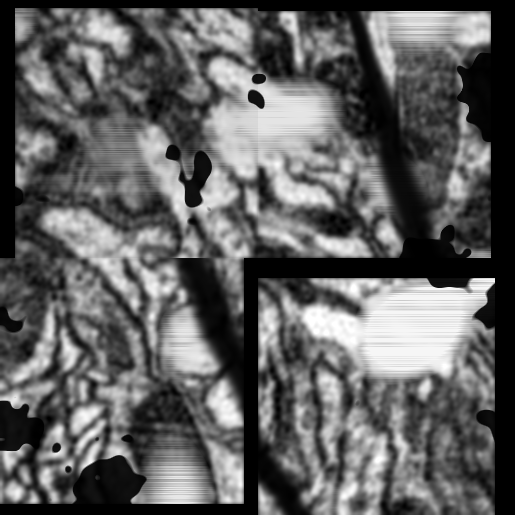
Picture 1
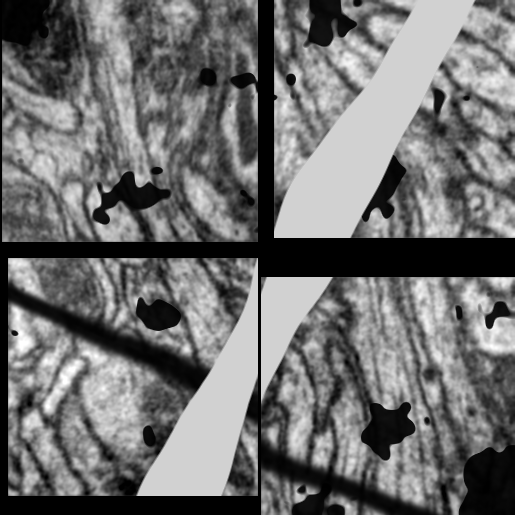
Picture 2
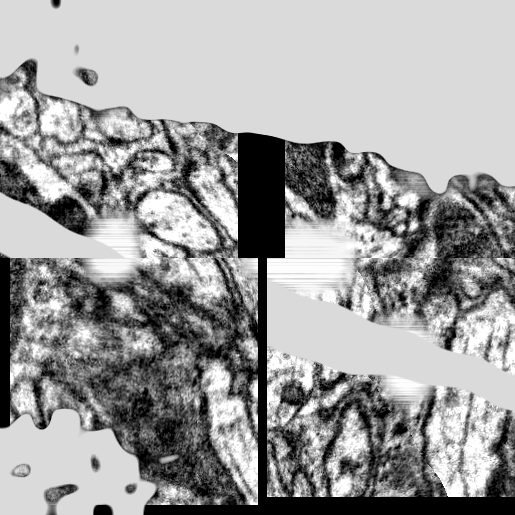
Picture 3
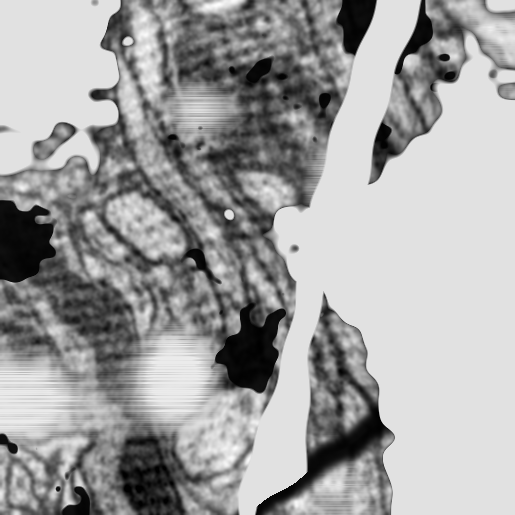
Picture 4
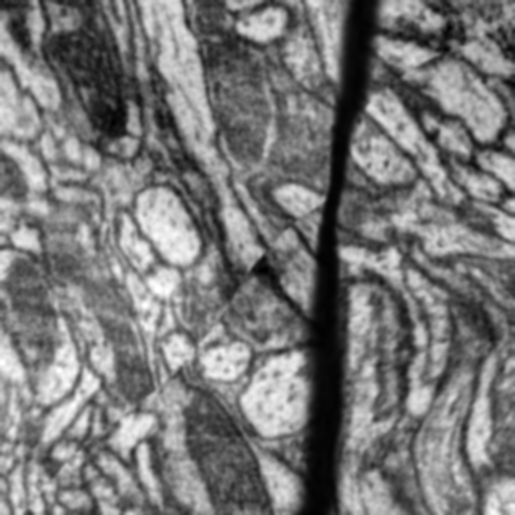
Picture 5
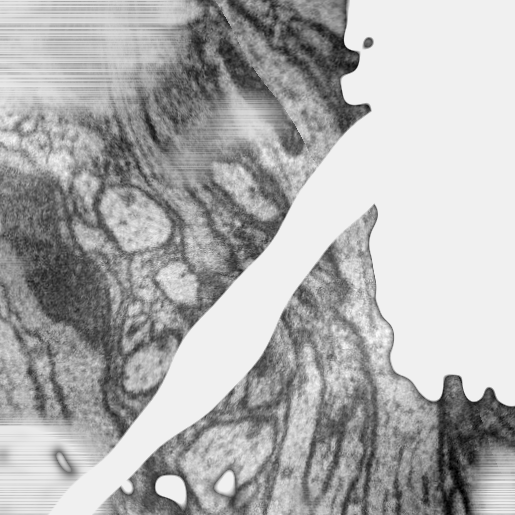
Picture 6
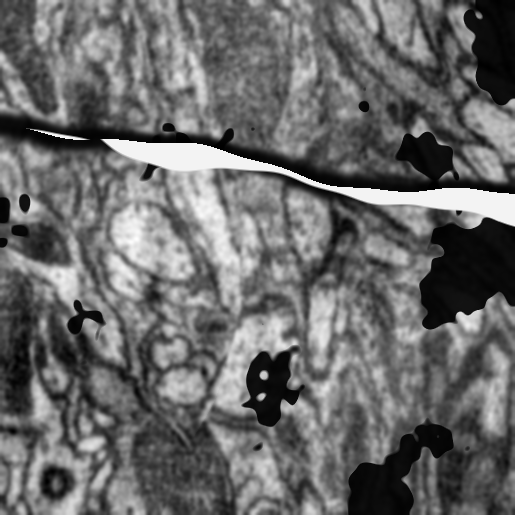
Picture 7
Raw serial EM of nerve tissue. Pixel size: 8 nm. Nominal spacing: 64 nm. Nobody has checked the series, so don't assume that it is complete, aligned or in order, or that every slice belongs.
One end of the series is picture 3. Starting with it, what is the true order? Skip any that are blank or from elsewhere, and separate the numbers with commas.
3, 7, 1, 5, 4, 2, 6

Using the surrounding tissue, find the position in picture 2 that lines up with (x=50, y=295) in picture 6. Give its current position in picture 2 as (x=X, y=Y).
(x=47, y=274)

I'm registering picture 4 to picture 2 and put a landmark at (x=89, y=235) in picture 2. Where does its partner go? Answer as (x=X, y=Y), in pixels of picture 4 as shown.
(x=107, y=246)

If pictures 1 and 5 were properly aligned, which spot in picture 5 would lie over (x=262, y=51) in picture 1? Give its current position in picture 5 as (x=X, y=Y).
(x=11, y=22)

